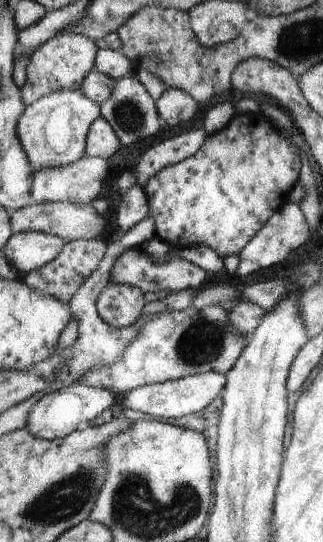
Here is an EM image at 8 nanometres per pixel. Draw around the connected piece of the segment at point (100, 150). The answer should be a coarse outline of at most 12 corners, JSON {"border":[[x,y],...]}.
{"border":[[102,116],[94,122],[87,157],[113,158],[123,146]]}

